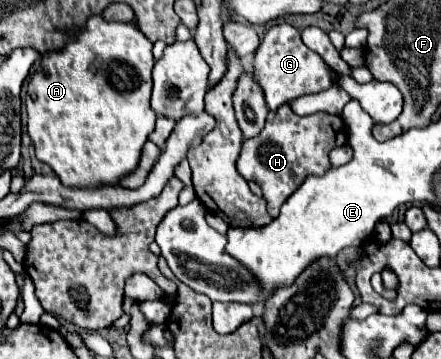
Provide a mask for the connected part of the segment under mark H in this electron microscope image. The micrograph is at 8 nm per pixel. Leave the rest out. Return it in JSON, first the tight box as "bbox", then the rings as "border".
{"bbox":[238,103,340,217],"border":[[[284,103],[278,111],[268,113],[266,127],[258,137],[244,141],[238,159],[238,173],[246,181],[254,181],[260,185],[262,195],[268,203],[268,213],[272,217],[280,213],[282,203],[304,183],[308,175],[322,175],[332,167],[328,155],[332,147],[336,147],[336,119],[340,119],[340,115],[316,113],[300,117],[288,107],[288,103]]]}

